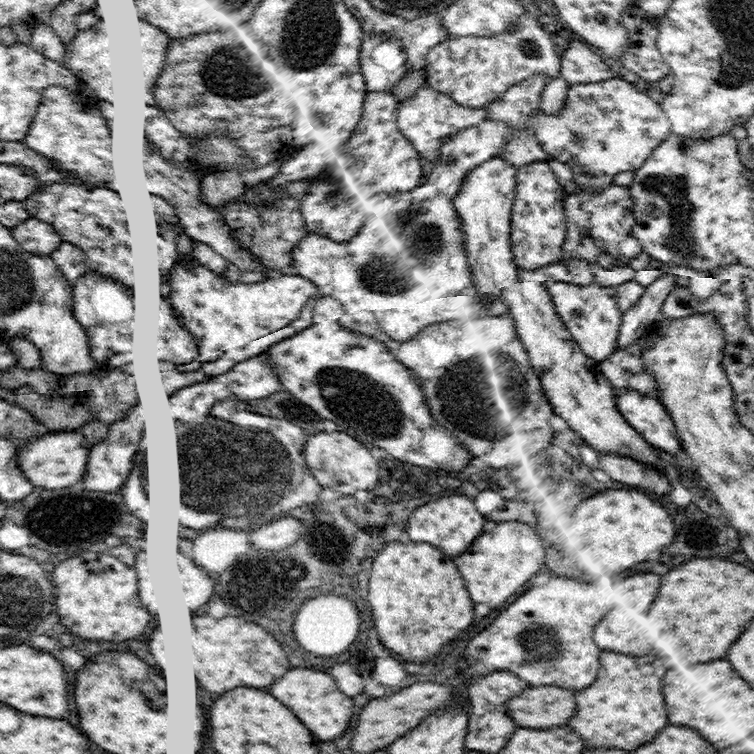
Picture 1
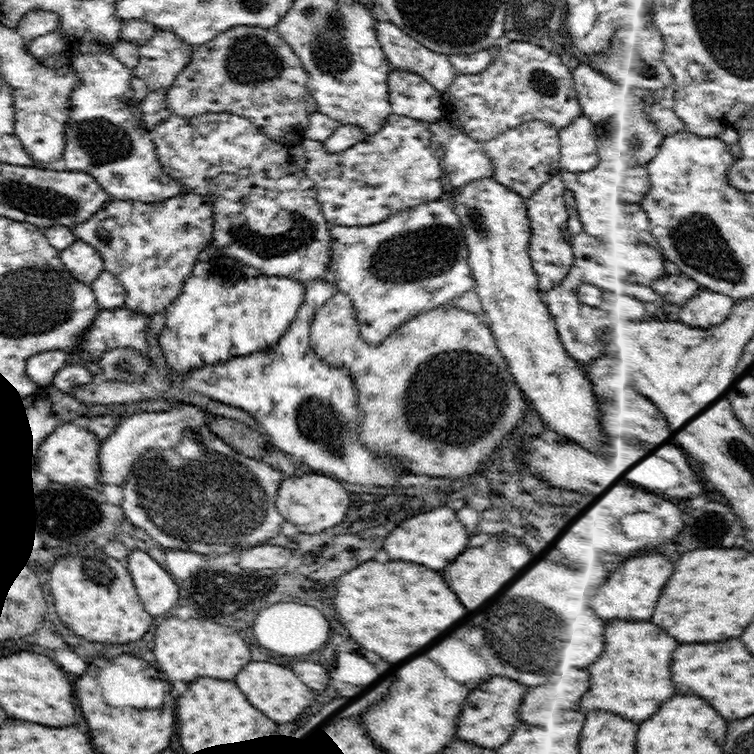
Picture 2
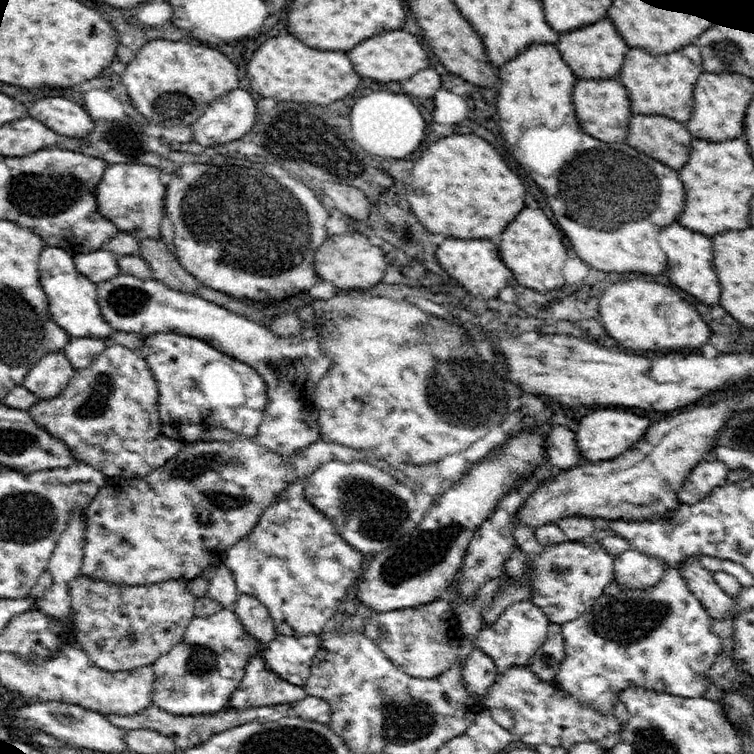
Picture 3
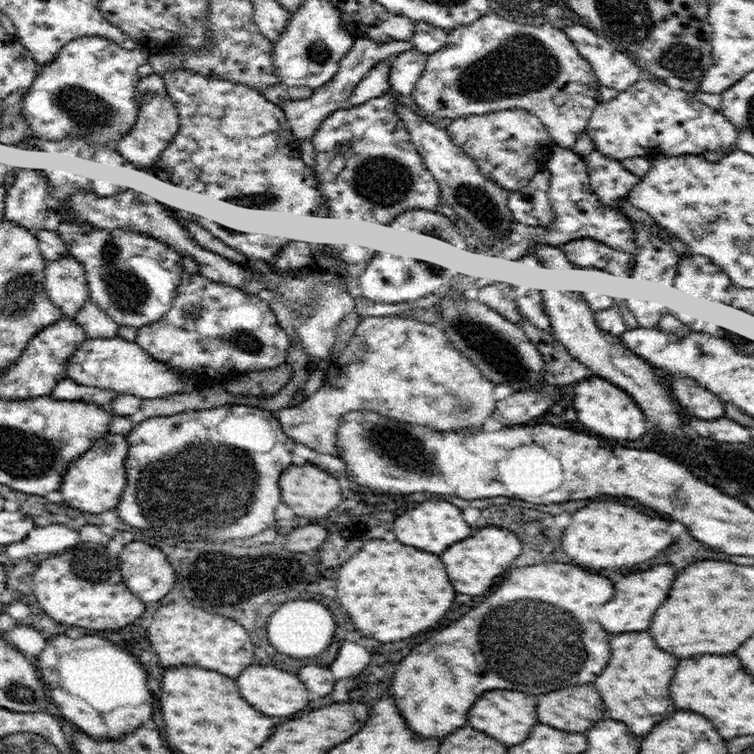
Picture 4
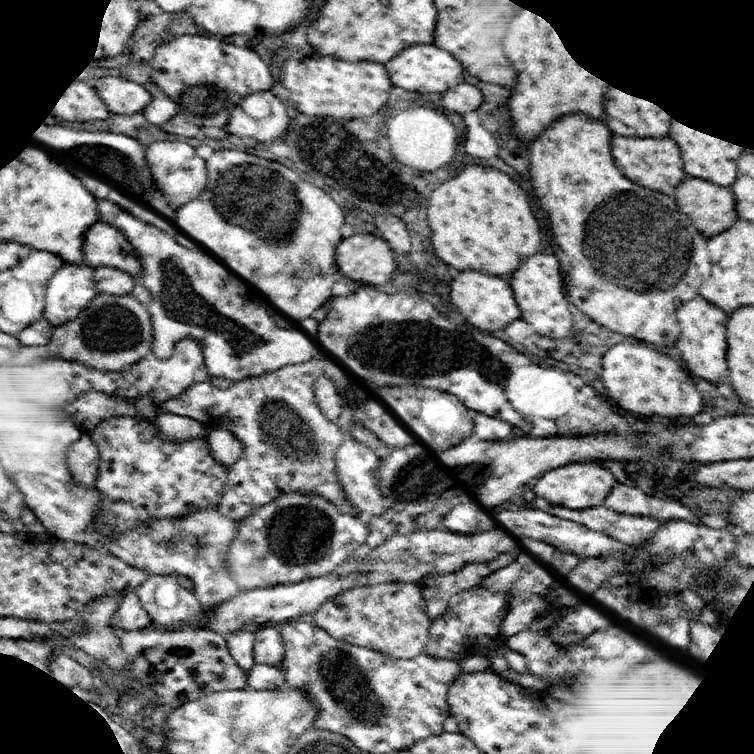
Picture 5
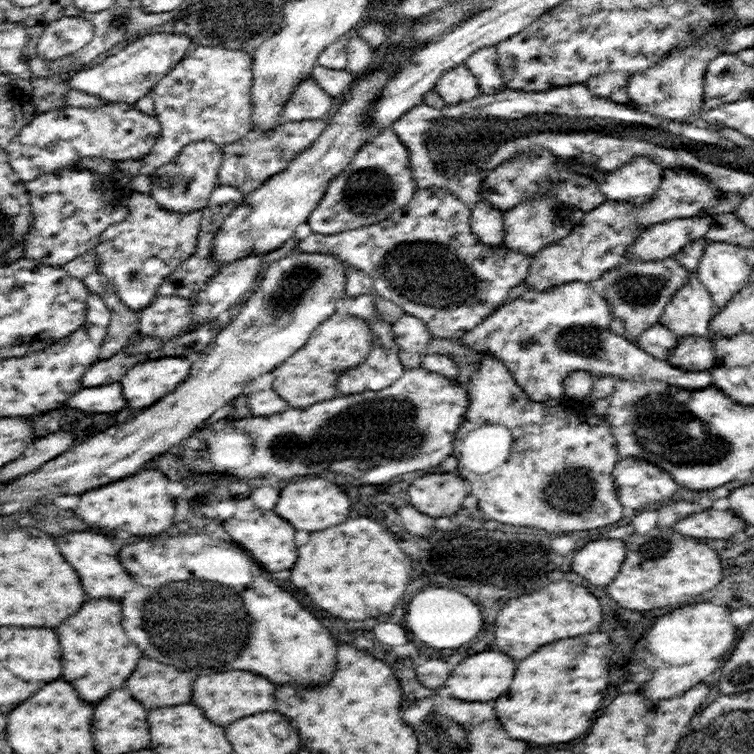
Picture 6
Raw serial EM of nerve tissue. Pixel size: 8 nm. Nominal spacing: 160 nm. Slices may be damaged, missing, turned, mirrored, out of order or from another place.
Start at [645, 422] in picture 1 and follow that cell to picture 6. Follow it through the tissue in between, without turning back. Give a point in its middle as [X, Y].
[141, 386]

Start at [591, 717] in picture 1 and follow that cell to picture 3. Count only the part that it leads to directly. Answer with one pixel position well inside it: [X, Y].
[722, 179]

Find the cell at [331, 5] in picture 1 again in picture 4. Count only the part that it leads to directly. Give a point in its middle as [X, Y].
[309, 54]

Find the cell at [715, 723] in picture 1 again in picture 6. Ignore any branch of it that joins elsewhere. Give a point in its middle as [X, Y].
[19, 661]

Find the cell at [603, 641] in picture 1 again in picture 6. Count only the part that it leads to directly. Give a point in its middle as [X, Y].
[101, 576]

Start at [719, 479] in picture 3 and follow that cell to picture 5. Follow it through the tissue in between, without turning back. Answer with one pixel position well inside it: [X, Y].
[635, 531]

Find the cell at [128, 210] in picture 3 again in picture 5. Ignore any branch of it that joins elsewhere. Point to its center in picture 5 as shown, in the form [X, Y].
[180, 173]

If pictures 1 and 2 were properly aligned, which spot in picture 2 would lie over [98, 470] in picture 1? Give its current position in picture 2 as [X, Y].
[92, 470]

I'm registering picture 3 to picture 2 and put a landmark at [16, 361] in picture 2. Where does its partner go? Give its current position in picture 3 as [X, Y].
[22, 264]

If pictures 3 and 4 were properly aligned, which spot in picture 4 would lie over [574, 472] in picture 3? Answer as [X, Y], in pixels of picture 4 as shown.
[593, 369]

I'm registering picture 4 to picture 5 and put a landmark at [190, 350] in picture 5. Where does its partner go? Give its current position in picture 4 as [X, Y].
[197, 312]

